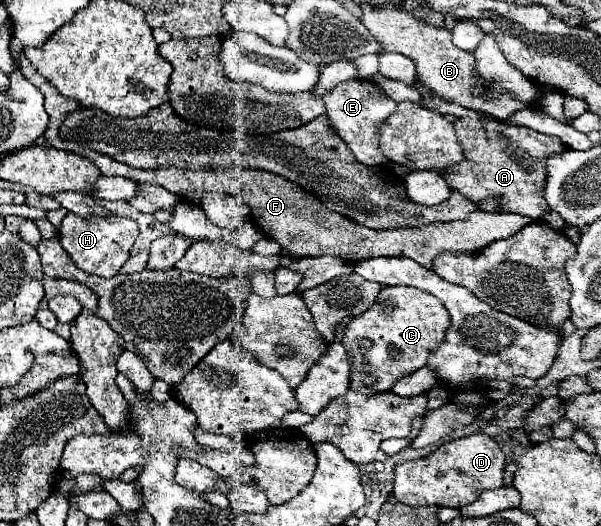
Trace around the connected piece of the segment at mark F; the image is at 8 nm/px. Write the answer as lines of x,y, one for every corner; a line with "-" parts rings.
24,54
18,56
18,66
20,66
22,74
26,76
26,80
30,80
34,86
38,86
42,90
42,94
46,96
44,106
46,106
46,112
50,114
50,130
46,130
46,142
50,146
70,152
78,152
78,154
90,158
100,168
100,172
106,174
106,176
124,176
124,178
132,178
132,180
158,184
158,186
176,194
181,201
189,202
190,199
190,202
193,202
193,200
200,202
204,192
220,192
220,194
240,196
250,206
256,226
268,238
276,240
280,246
286,246
286,250
294,250
296,254
336,256
336,258
342,258
346,262
358,262
358,260
374,258
374,256
406,256
406,258
412,258
414,262
418,262
420,266
430,268
430,262
434,262
434,258
440,252
476,254
482,248
486,248
490,242
494,242
496,238
508,238
508,236
520,232
524,226
534,222
532,218
524,218
522,214
510,214
510,212
490,214
490,212
476,210
468,216
468,220
460,220
460,222
434,222
434,224
428,224
428,226
422,226
422,228
372,230
372,228
356,224
354,220
350,220
350,218
346,218
338,212
330,212
310,192
302,190
298,184
294,184
294,182
290,182
290,180
286,180
278,174
272,174
272,172
244,170
244,168
188,170
188,168
176,168
176,166
150,168
150,170
132,168
128,164
120,164
114,158
108,158
106,154
100,154
100,152
85,148
73,140
62,138
60,136
62,122
66,120
66,116
70,112
78,110
80,104
76,100
62,96
42,74
36,72
36,68
32,68
30,60
26,60

